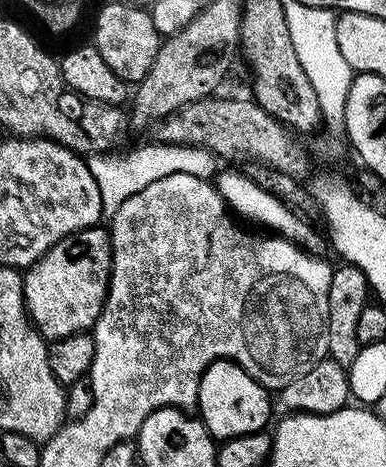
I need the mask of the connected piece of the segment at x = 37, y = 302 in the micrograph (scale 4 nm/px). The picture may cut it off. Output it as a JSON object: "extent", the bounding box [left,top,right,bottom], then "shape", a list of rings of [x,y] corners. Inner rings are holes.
{"extent":[23,225,112,341],"shape":[[[104,225],[70,233],[23,272],[24,307],[45,341],[91,332],[104,312],[112,272],[112,237]]]}

